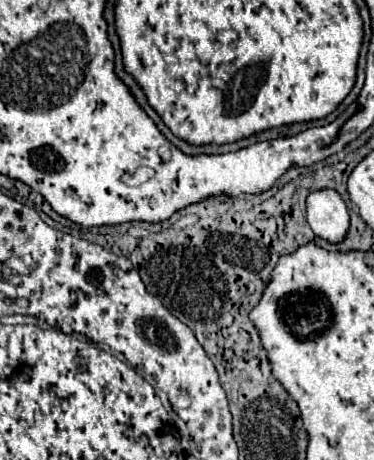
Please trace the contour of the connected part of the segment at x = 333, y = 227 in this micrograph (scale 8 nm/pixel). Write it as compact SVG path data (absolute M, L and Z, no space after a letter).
M319 189L307 195L307 221L315 235L339 243L349 229L349 211L335 189Z

